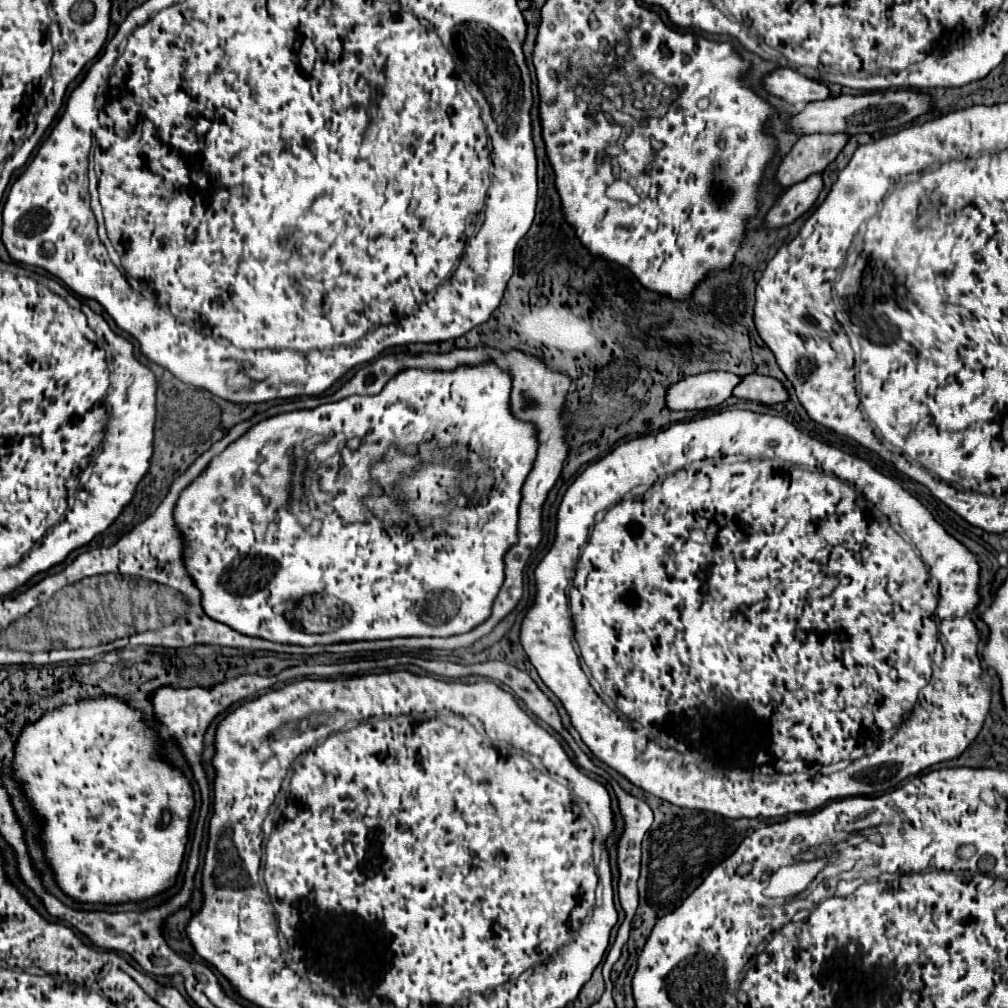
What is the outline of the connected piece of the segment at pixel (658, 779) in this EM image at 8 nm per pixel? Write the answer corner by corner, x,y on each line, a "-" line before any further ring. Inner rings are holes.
722,411
710,417
695,417
684,423
677,422
670,429
659,431
658,435
648,434
622,443
610,455
606,455
598,463
592,463
582,475
576,477
558,507
556,541
534,571
536,603
522,621
520,641
542,681
564,703
570,721
580,733
582,741
600,761
616,769
636,787
672,805
712,811
730,819
782,817
786,813
814,811
828,801
844,797
882,795
888,789
900,785
910,775
918,775
920,771
936,763
958,757
976,739
990,707
990,685
982,679
982,665
976,655
980,635
976,625
968,617
968,613
980,601
978,571
980,567
976,557
960,541
948,535
946,529
916,497
904,491
897,480
872,469
867,461
796,429
784,416
760,415
752,411
-
727,456
748,461
729,463
-
768,459
782,459
798,467
772,467
-
598,511
606,513
604,519
594,525
-
570,583
572,615
566,593
-
572,637
576,637
580,655
592,671
592,679
602,685
606,695
597,685
599,695
596,695
595,686
590,685
588,677
584,675
582,663
578,661
572,645
-
609,697
616,701
618,709
622,709
624,719
616,711
608,709
606,704
611,699

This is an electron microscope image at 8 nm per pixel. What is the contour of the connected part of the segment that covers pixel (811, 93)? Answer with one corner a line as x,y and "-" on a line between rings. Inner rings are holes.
776,69
764,79
764,83
772,95
782,97
796,107
804,107
808,103
824,101
830,97
830,89
824,83
806,79
792,69

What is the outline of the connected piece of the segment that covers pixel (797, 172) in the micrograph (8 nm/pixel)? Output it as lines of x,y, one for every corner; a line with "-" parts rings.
834,133
834,135
804,135
792,147
790,155
780,163
776,173
776,183
790,187
806,177
824,171
846,147
850,135

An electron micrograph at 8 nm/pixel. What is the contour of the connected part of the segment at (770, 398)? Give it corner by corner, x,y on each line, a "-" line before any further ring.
764,375
742,377
742,383
734,389
734,395
742,397
742,399
766,403
766,405
782,403
782,401
788,399
786,387
778,379
764,377

